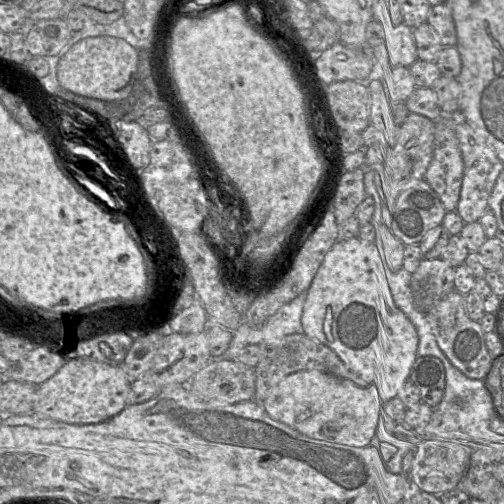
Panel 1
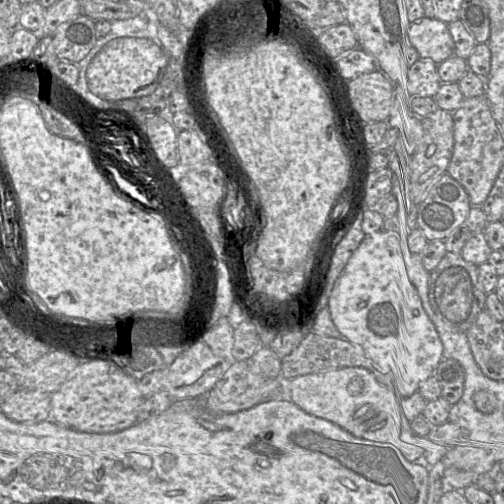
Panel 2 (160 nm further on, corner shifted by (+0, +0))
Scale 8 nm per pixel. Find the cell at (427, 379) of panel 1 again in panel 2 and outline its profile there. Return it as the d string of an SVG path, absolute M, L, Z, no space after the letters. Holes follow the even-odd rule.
M443 358L430 377L434 377L440 383L441 398L450 405L461 399L464 392L465 372L457 361Z

